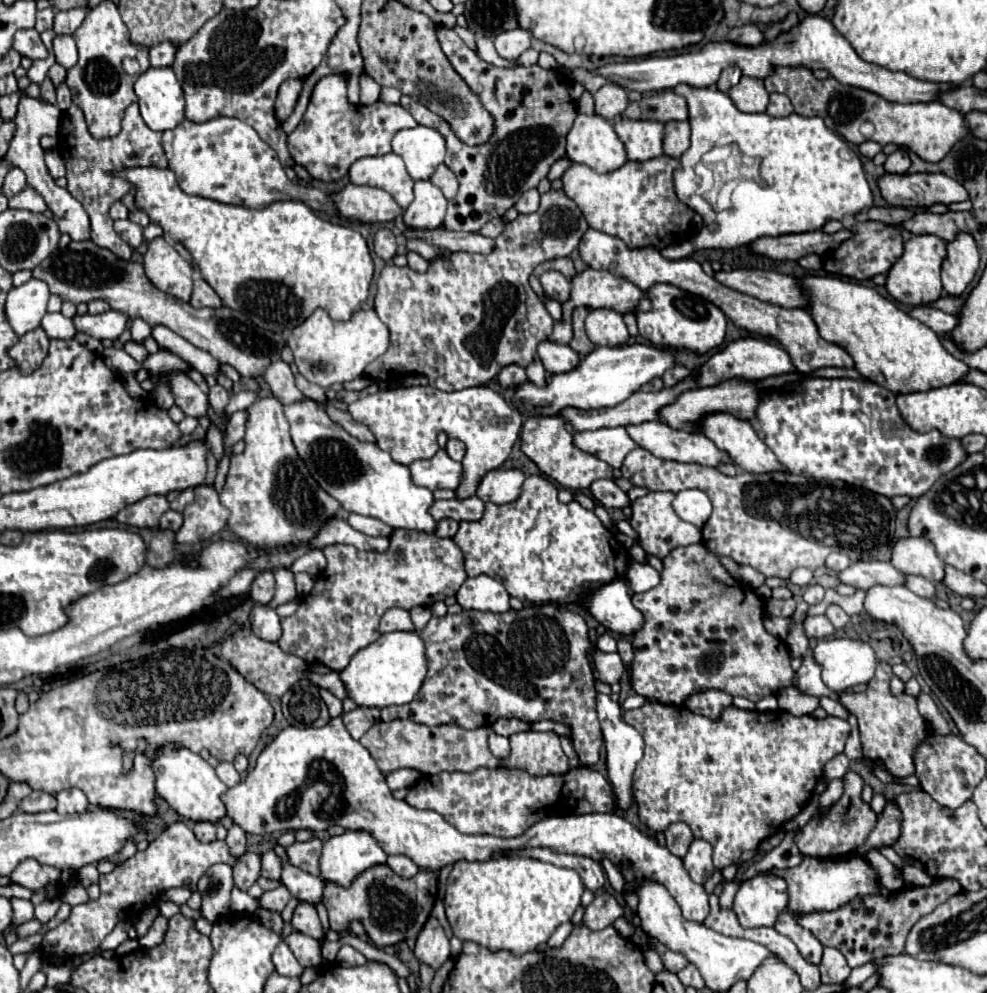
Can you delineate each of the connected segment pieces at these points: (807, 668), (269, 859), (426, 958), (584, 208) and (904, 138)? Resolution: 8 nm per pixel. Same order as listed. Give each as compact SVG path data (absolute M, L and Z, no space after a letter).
M811 648L803 654L803 664L795 672L795 686L799 690L803 690L805 694L811 694L811 696L831 696L831 698L837 698L837 694L831 692L823 684L823 680L821 680L821 668L815 662L815 656L813 656Z
M271 850L261 856L261 876L271 878L271 880L281 878L281 860Z
M431 916L425 922L423 930L419 932L415 944L415 956L419 962L429 964L435 970L449 958L449 938L437 918Z
M659 156L647 162L627 162L615 172L597 174L585 164L573 164L563 174L563 192L575 200L591 228L621 238L627 246L655 246L663 250L673 242L687 240L693 210L683 204L673 188L673 172L679 162Z
M777 66L773 74L763 78L767 92L783 92L789 96L795 114L799 116L821 116L825 120L825 126L833 130L835 134L843 136L851 144L861 144L863 134L859 132L863 122L871 122L875 126L875 132L871 136L873 142L895 144L909 152L915 152L925 162L939 162L943 156L949 154L949 150L963 138L971 136L971 130L965 124L965 114L953 108L947 108L941 102L931 104L899 104L889 102L881 98L879 94L873 94L869 90L845 86L837 82L835 78L817 80L809 68L797 66L797 68L785 68Z

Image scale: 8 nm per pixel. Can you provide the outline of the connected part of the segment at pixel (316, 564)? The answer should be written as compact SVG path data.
M309 550L305 552L301 558L297 558L291 566L285 566L289 572L299 574L299 572L307 572L311 576L319 576L319 572L323 572L325 568L325 556L321 550Z

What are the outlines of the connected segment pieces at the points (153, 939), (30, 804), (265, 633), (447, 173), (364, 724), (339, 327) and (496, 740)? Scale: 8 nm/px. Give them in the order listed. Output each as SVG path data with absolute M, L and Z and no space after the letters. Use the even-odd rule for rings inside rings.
M157 916L155 922L153 922L153 926L149 928L149 932L139 938L139 942L141 942L139 946L143 946L143 948L155 948L157 944L161 944L163 936L167 932L167 924L169 924L169 920L165 916Z
M31 792L23 802L19 804L19 812L45 812L45 810L55 810L57 800L55 796L47 792Z
M261 604L253 606L253 610L249 614L249 624L251 624L251 630L255 632L255 636L259 636L267 642L277 642L277 638L281 636L279 616L269 606L261 606Z
M439 164L439 168L437 168L435 174L431 176L431 182L443 190L443 196L445 196L447 200L451 200L451 198L457 194L457 188L459 188L457 178L455 178L455 174L453 174L445 164Z
M361 706L353 712L343 714L343 724L355 740L359 740L371 728L371 724L375 724L377 720L379 720L379 710L377 708L363 708Z
M317 308L303 324L299 324L289 334L287 344L293 352L299 374L305 376L309 382L327 388L333 384L343 384L347 380L355 380L363 374L369 362L385 354L385 350L389 348L389 330L379 320L373 308L357 310L347 322L331 320L331 316L323 308Z
M491 732L489 734L489 748L497 758L505 758L509 754L509 738Z

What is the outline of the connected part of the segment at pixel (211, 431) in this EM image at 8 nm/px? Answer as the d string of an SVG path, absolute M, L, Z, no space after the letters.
M211 422L211 426L207 428L207 446L213 450L213 456L217 460L217 464L221 462L223 458L223 438L221 438L221 432L219 428Z

